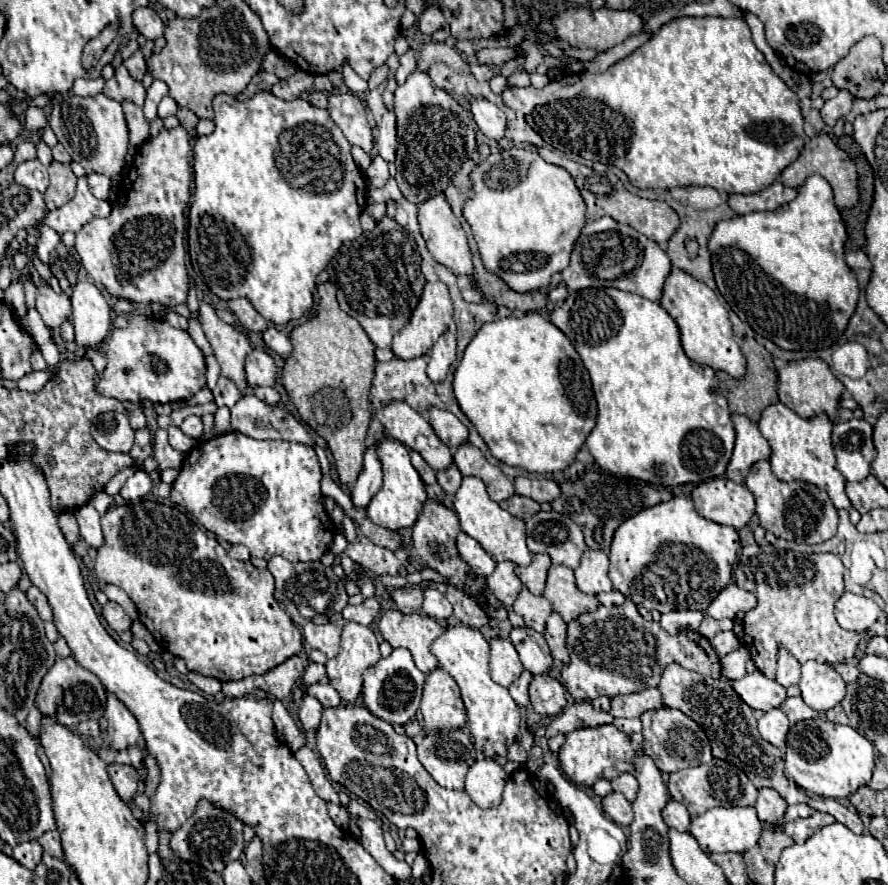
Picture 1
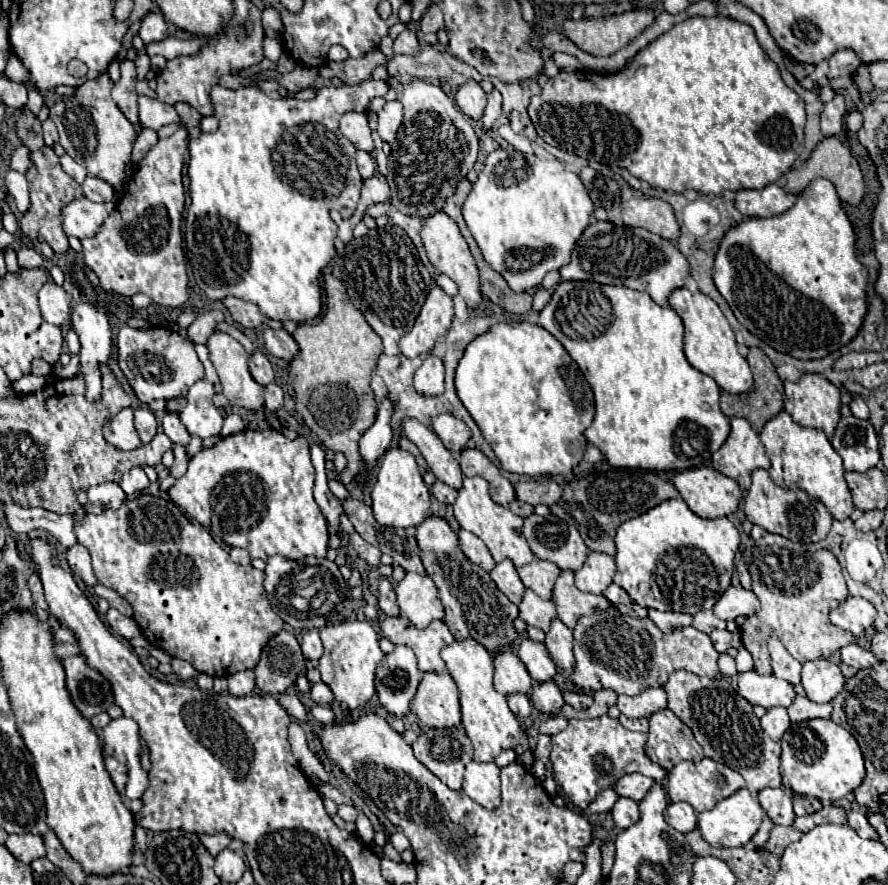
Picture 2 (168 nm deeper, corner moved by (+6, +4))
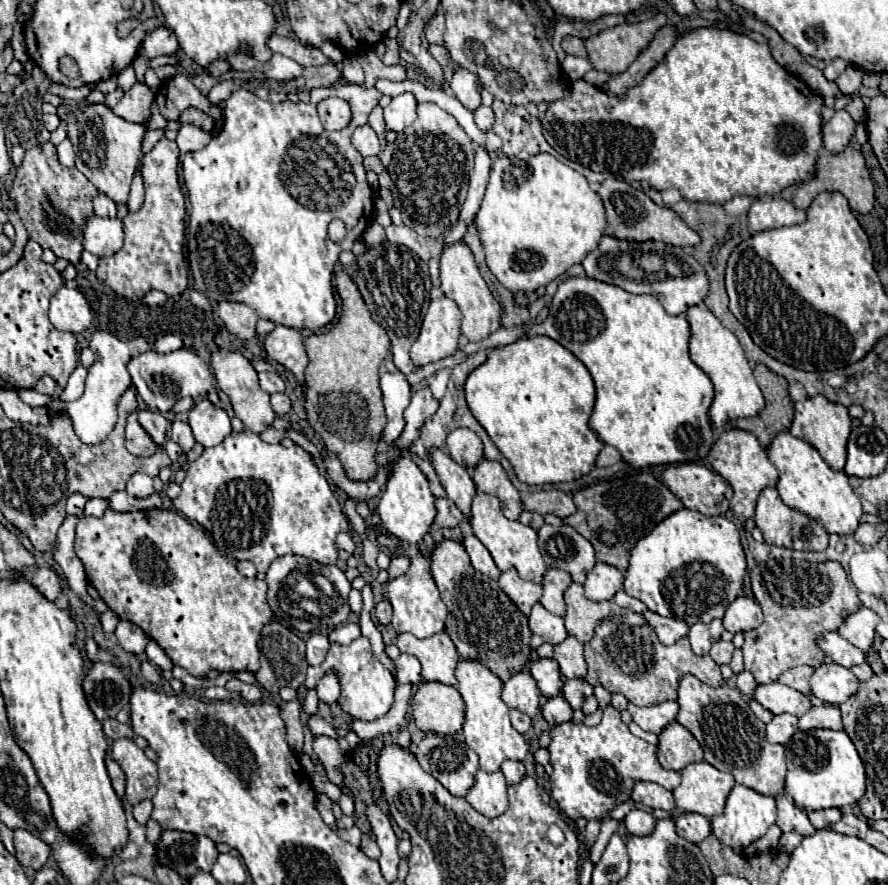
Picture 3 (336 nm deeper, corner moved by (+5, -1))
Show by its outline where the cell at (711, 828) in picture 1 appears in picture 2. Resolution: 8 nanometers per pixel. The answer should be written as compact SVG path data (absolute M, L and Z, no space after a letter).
M741 788L737 790L735 794L731 794L729 798L721 800L715 808L711 810L705 810L699 814L699 830L703 832L703 838L711 844L711 846L745 846L751 836L759 830L761 826L761 820L765 818L765 810L761 808L759 800L747 790L747 788Z

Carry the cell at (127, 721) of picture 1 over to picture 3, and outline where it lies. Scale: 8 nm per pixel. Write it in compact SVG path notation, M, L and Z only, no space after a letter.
M120 737L112 743L112 759L126 773L126 803L136 805L144 799L152 799L158 787L156 763L150 761L144 751L128 737Z

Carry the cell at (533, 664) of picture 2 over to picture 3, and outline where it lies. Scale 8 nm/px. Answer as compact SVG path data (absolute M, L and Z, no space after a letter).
M536 657L530 663L530 673L538 683L538 689L542 691L544 697L554 697L562 689L562 679L560 679L560 669L554 659L544 659Z

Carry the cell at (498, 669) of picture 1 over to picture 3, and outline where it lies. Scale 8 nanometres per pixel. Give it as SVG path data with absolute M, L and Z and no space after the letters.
M528 669L516 671L508 681L504 681L502 701L510 709L518 709L530 717L540 711L540 691Z

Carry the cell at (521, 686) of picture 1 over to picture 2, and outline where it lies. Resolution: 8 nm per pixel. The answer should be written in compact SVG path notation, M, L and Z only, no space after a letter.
M511 694L511 696L507 696L507 702L515 716L525 718L531 714L531 702L529 702L529 696L525 696L525 694Z

